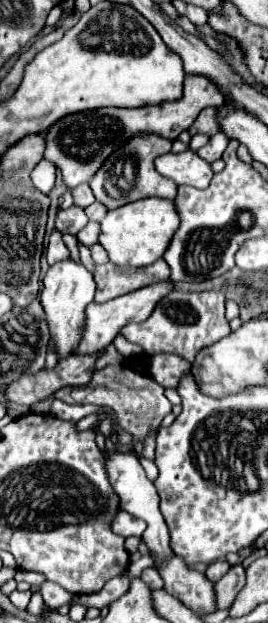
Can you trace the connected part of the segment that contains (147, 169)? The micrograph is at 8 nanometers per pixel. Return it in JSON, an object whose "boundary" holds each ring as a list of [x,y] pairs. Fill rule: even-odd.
{"boundary":[[[139,135],[133,137],[129,143],[125,143],[123,147],[119,147],[107,161],[105,165],[97,171],[97,175],[91,179],[91,189],[93,195],[99,203],[107,205],[107,209],[117,209],[121,205],[139,201],[139,199],[147,199],[147,197],[161,197],[161,199],[169,199],[173,201],[177,195],[177,185],[171,179],[161,177],[155,167],[153,161],[155,157],[169,153],[171,151],[171,141],[157,137],[157,135]]]}

